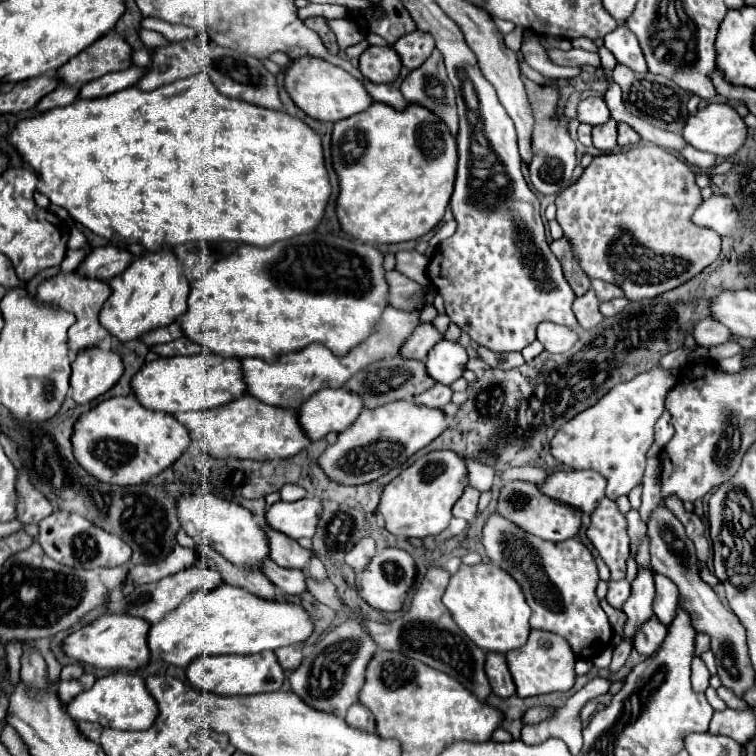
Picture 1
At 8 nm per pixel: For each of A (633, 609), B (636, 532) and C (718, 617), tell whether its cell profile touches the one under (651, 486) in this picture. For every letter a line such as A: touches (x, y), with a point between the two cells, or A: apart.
A: apart
B: touches (641, 518)
C: touches (652, 513)

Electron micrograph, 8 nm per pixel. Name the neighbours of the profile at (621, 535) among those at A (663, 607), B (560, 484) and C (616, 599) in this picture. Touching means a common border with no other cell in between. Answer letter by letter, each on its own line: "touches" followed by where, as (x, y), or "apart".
A: apart
B: touches (596, 506)
C: touches (617, 580)

